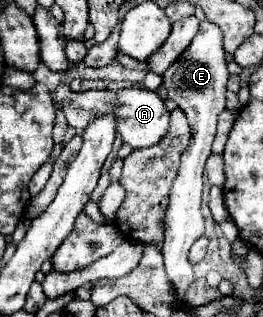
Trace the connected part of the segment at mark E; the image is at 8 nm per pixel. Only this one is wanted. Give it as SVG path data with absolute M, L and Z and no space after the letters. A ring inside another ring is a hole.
M209 20L201 22L199 32L193 38L193 44L189 46L189 52L185 52L185 56L181 56L181 60L163 74L163 86L167 88L169 98L177 102L177 106L187 114L191 124L191 142L181 156L181 166L169 194L169 206L165 216L165 244L163 244L165 270L179 296L183 296L189 282L193 282L193 268L189 264L187 254L193 242L203 236L203 214L201 214L203 170L205 170L207 158L211 156L217 118L225 110L227 78L229 78L229 72L227 72L227 60L223 50L223 34L221 34L221 28L217 28Z

